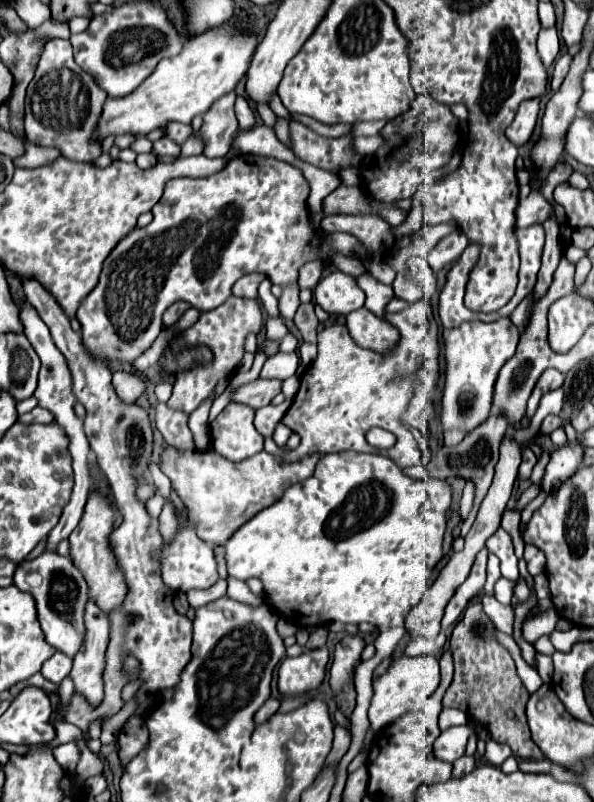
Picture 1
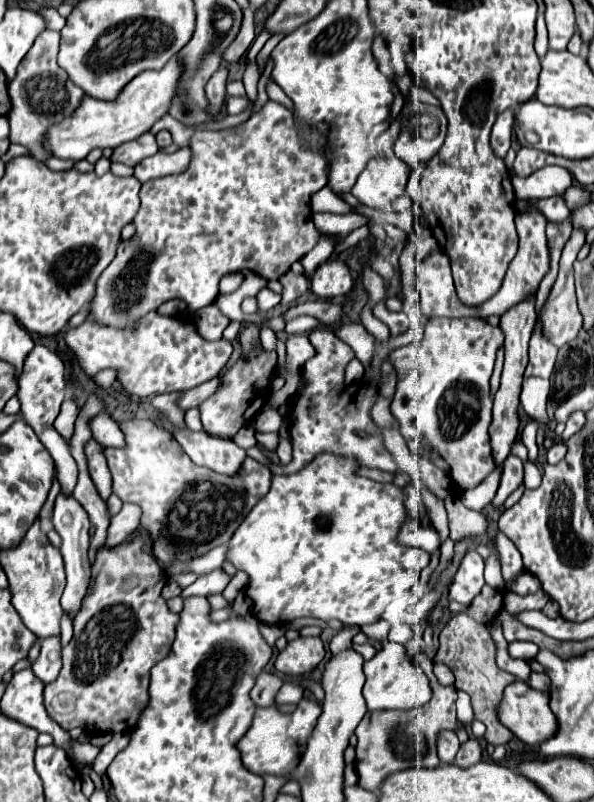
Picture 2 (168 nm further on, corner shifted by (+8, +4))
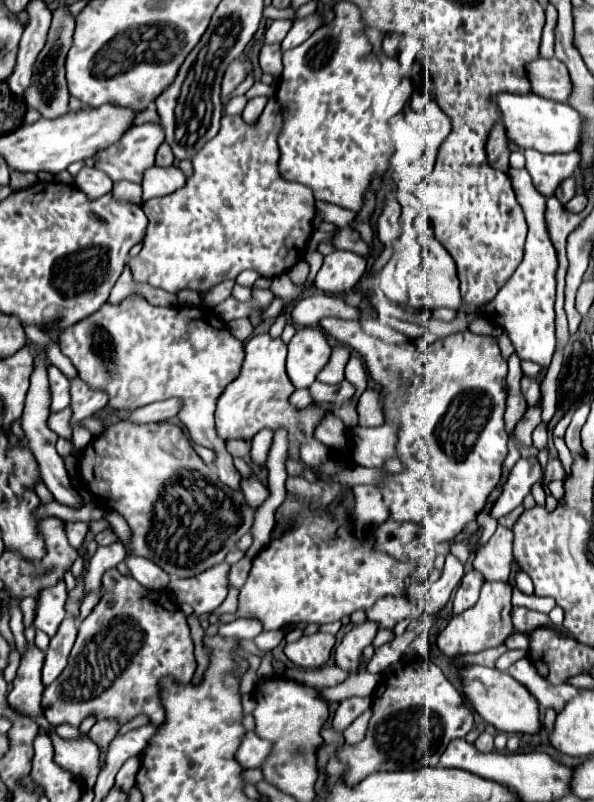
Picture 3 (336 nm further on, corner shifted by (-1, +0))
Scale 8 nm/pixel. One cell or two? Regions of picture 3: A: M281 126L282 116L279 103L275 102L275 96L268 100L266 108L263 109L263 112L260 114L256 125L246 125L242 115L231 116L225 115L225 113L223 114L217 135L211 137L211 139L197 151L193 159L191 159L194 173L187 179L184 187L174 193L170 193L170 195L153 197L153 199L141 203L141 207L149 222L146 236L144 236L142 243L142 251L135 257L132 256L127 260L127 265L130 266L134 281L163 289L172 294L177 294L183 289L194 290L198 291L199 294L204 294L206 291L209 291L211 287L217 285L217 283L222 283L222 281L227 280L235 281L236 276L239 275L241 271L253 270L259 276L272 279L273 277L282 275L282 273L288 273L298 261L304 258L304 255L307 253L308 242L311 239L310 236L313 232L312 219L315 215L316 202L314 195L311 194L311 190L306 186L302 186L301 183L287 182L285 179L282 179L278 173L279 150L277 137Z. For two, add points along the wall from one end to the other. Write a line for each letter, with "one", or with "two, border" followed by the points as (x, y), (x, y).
A: one

